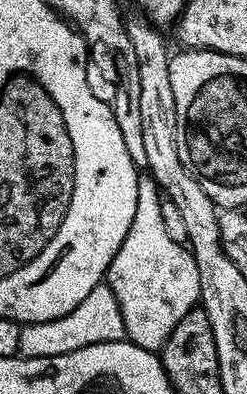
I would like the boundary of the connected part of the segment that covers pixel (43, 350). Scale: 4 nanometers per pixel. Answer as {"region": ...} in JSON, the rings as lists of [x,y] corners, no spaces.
{"region":[[[101,283],[66,315],[53,321],[27,323],[20,330],[18,347],[22,357],[49,357],[50,355],[66,355],[70,351],[78,351],[82,347],[90,347],[94,343],[110,343],[123,341],[126,334],[122,311],[118,307],[118,299],[107,283]]]}

